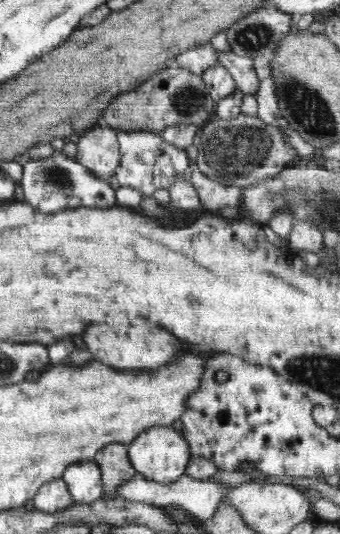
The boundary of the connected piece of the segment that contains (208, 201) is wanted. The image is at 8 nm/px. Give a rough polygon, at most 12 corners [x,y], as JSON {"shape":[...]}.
{"shape":[[187,172],[201,208],[241,206],[241,188]]}

